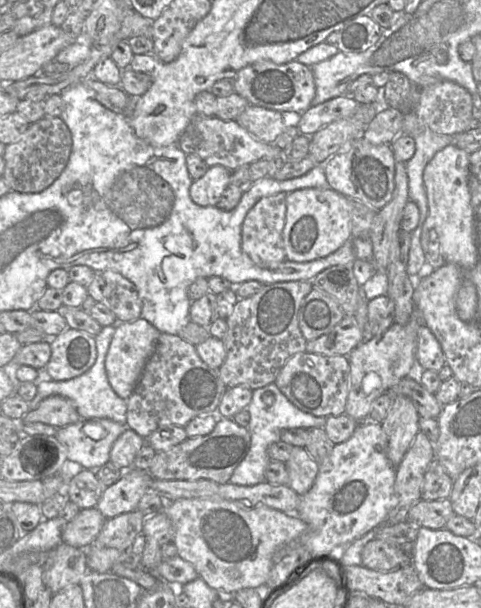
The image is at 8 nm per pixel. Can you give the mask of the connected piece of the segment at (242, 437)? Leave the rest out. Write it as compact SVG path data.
M218 417L214 429L206 435L187 437L181 443L162 452L157 452L148 472L160 480L206 479L219 484L229 483L234 469L249 450L248 428L235 423L232 418Z

